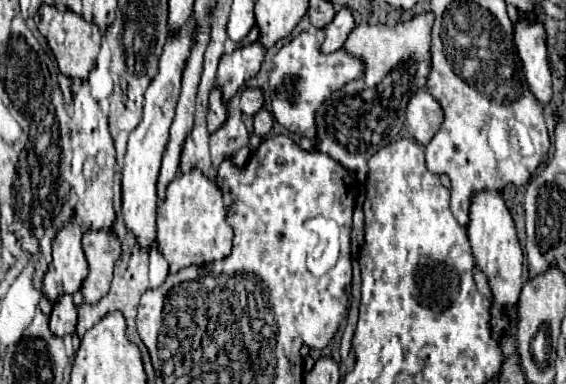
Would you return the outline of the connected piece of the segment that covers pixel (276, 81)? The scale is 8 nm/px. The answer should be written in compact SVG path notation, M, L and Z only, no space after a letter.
M310 32L296 36L290 44L282 46L274 56L274 66L270 70L270 94L272 94L272 114L290 132L306 138L314 138L314 112L318 106L338 88L356 80L362 74L362 62L346 52L338 50L334 54L322 54L318 50L320 38Z

